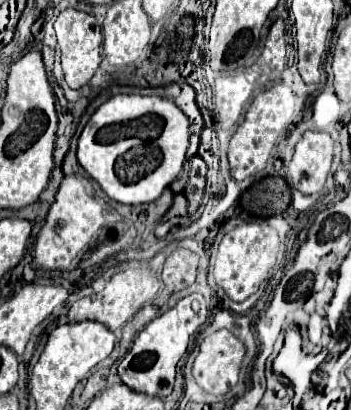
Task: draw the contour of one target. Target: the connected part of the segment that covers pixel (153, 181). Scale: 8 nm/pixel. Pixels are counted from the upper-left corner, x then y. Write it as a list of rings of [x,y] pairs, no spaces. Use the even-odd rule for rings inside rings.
[[[114,95],[86,123],[78,139],[78,161],[110,199],[126,205],[150,203],[180,175],[188,137],[188,117],[184,117],[174,101]]]

